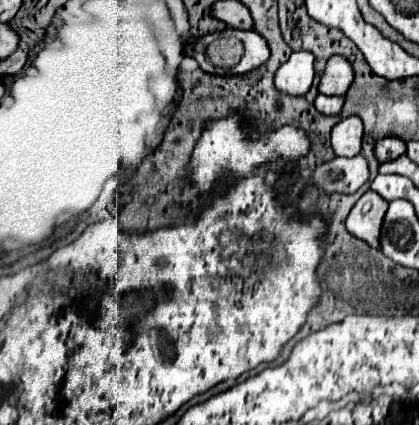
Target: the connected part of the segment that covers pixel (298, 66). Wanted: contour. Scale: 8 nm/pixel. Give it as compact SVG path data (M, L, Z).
M293 52L275 72L275 88L289 96L303 96L311 88L315 76L313 60L311 52Z

